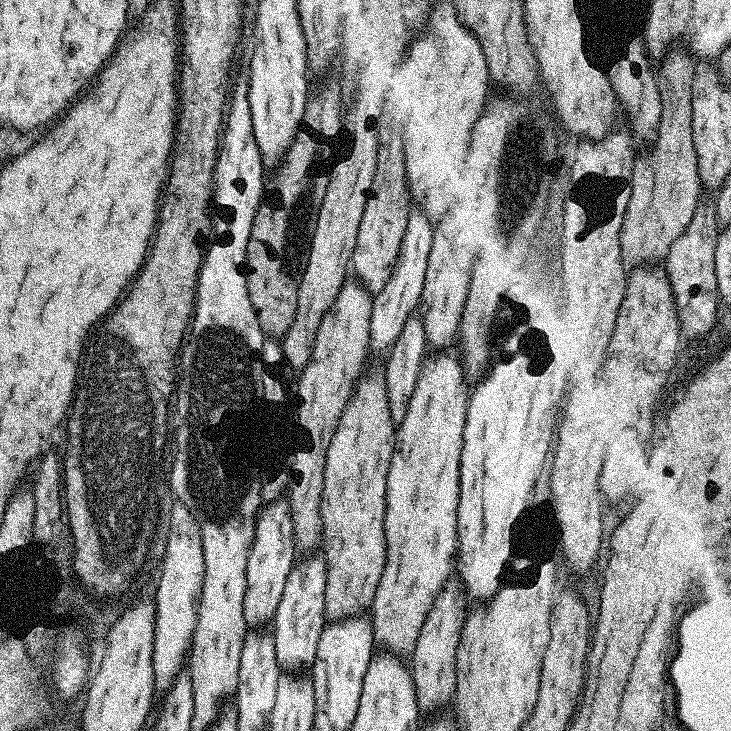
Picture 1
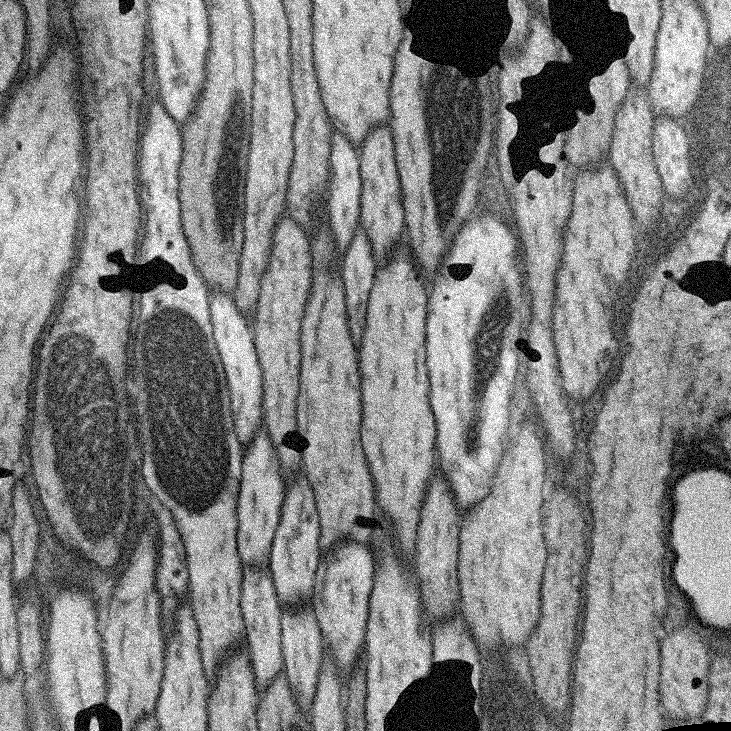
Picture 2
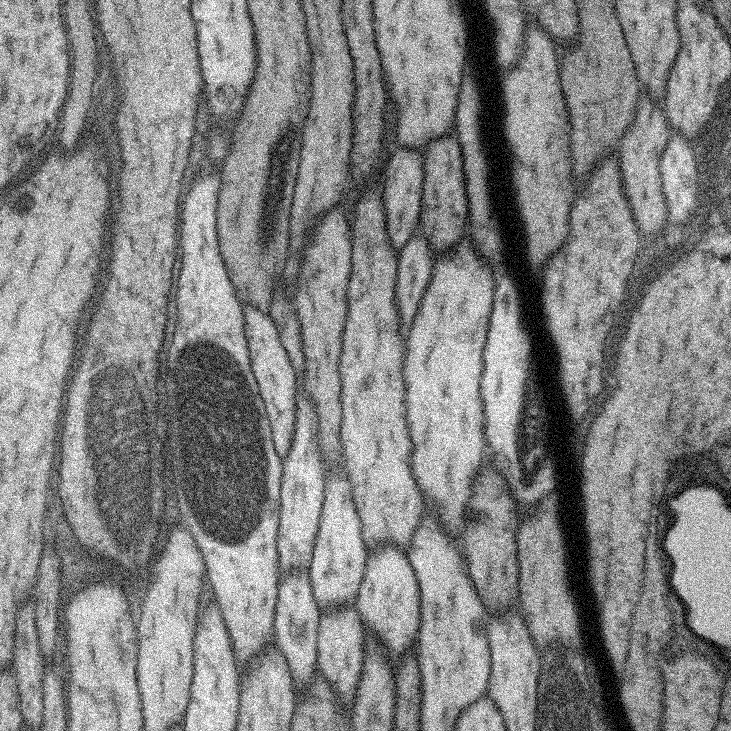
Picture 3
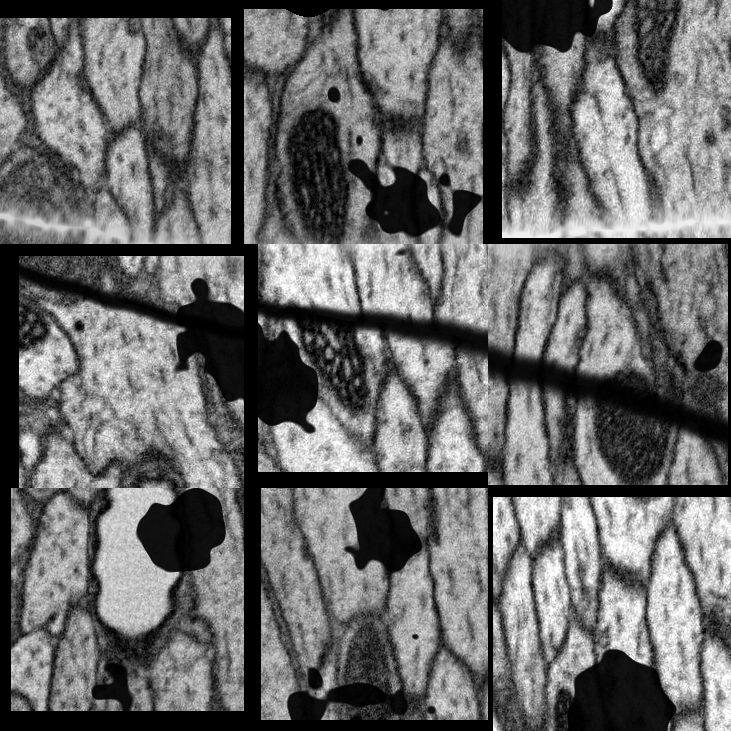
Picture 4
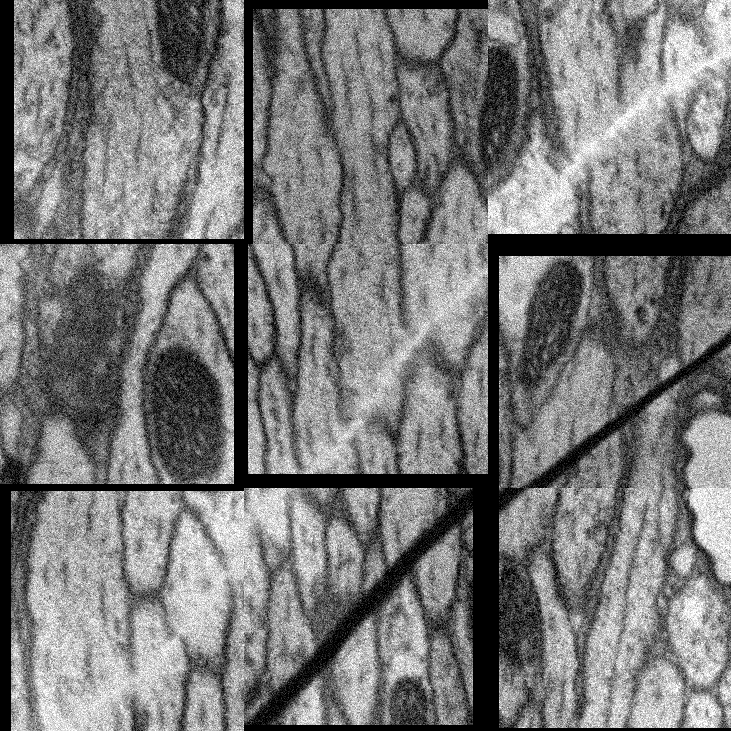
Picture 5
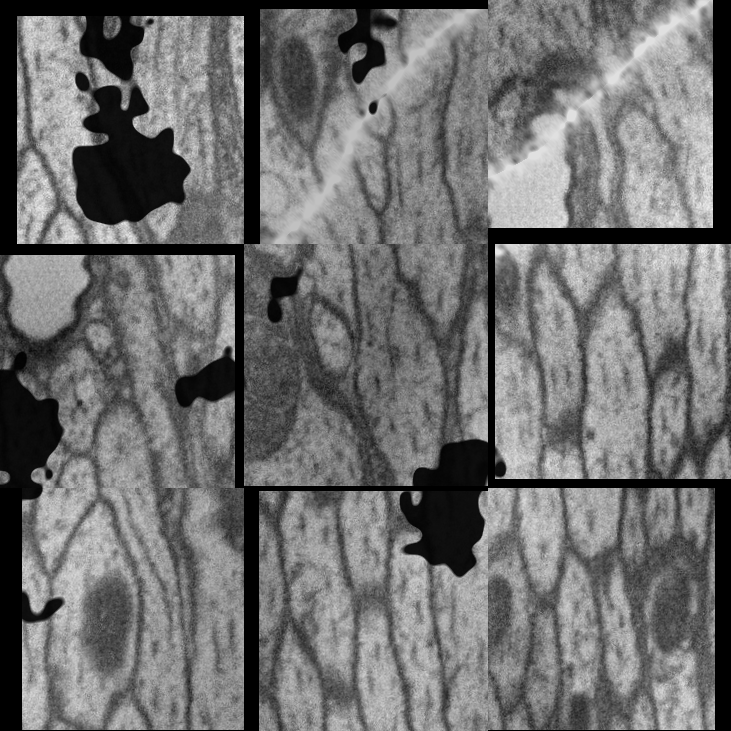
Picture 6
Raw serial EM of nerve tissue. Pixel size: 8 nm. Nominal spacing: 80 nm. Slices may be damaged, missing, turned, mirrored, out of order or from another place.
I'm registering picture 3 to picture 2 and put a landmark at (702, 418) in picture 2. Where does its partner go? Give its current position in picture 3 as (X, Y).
(701, 462)

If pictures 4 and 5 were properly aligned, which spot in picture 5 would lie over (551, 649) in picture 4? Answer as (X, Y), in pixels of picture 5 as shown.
(314, 630)

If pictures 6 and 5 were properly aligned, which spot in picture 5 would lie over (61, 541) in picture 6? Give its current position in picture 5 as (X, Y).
(228, 330)

